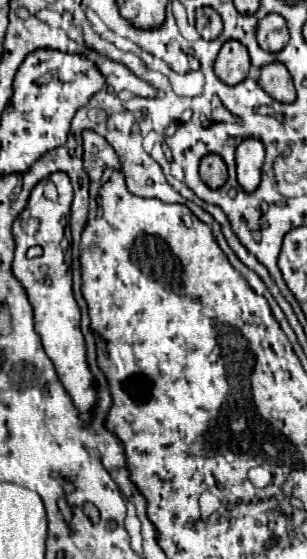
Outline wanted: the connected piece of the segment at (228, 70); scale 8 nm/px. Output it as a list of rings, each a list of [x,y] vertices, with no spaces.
[[[238,40],[224,42],[224,46],[214,62],[216,76],[222,82],[232,86],[232,84],[238,84],[244,78],[248,78],[248,70],[250,70],[250,56],[248,56],[246,46]]]

